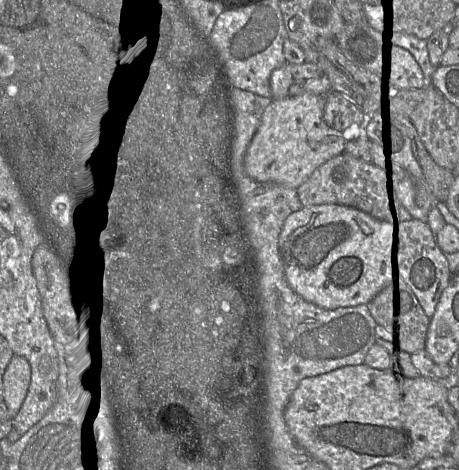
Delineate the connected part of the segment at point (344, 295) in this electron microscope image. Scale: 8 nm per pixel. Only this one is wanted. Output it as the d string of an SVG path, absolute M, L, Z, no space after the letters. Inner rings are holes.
M310 205L291 213L279 236L279 251L291 289L323 309L367 304L391 278L390 231L365 212L348 206Z

